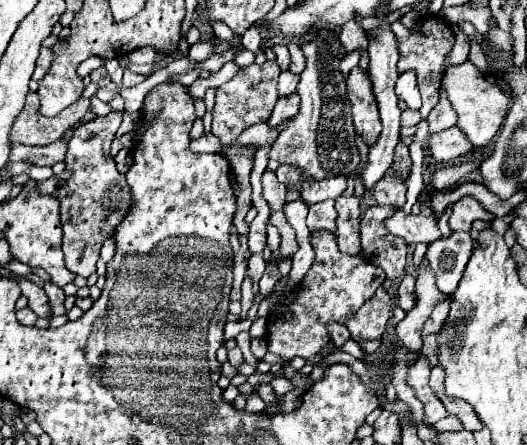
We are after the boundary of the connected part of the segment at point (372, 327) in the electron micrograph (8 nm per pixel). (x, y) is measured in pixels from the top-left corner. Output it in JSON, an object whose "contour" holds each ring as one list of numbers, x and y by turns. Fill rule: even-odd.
{"contour":[[376,290,376,296,372,300,368,300,368,304,362,306,346,322,346,328,350,330,350,334,356,342,376,340,384,334,384,328,390,318,390,310,392,310,390,294,386,290]]}

